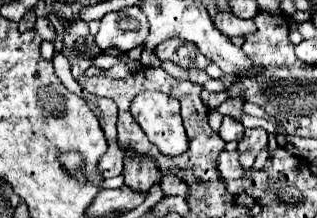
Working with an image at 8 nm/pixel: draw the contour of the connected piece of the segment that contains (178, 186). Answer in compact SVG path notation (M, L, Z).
M165 172L161 176L161 188L165 194L171 194L171 196L185 196L185 198L189 196L189 186L173 172Z

